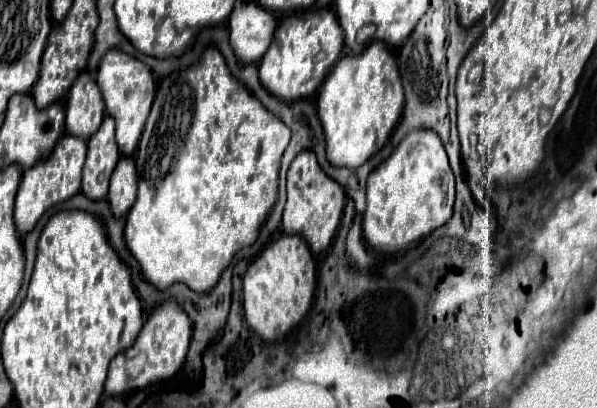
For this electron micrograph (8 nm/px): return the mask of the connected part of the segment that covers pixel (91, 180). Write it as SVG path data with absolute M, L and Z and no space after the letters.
M105 117L101 123L101 129L89 139L87 149L87 161L83 169L83 185L81 191L91 201L101 201L107 197L109 191L109 179L115 171L115 165L119 161L121 153L115 143L115 121L113 117Z

